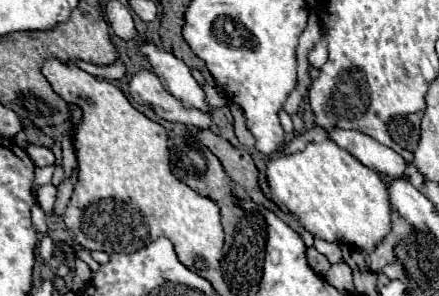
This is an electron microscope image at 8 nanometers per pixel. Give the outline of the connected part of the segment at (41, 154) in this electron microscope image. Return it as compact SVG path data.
M32 145L27 147L27 154L33 162L35 162L36 167L45 167L55 164L55 156L53 152L46 147L38 147L37 145Z

